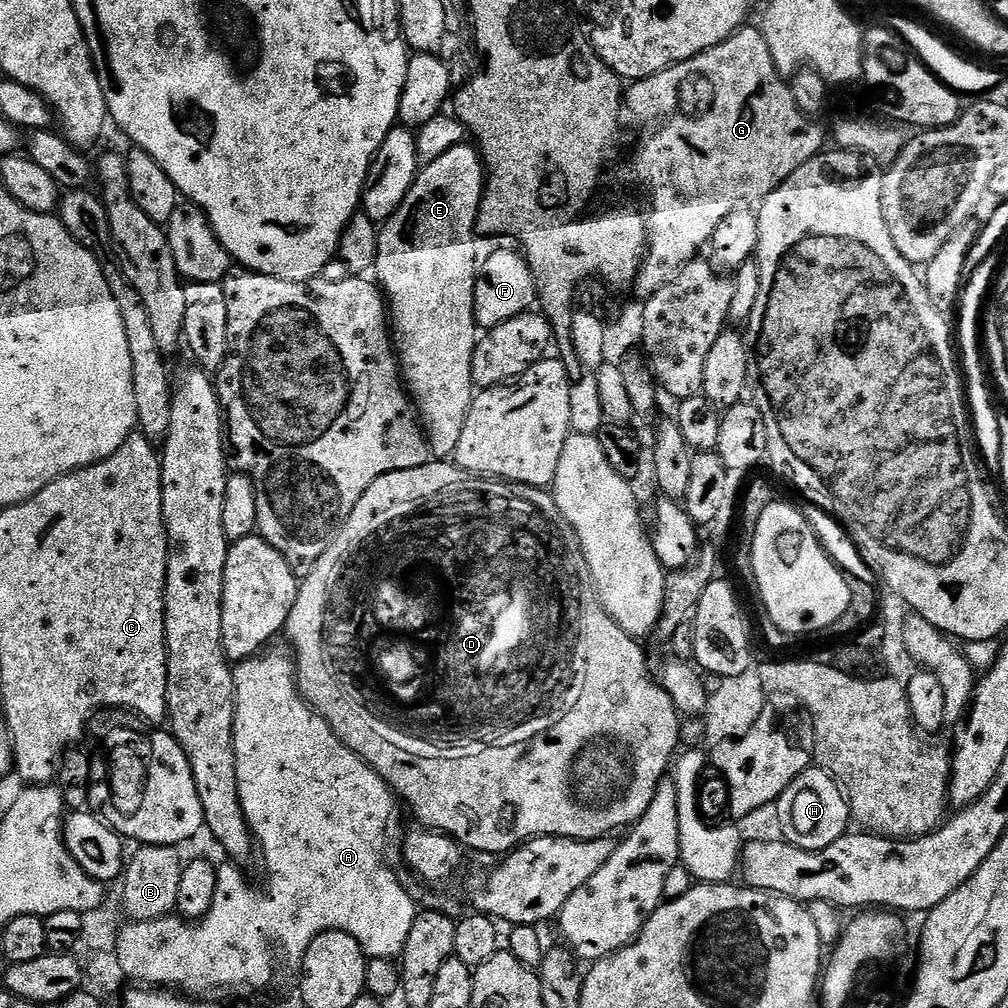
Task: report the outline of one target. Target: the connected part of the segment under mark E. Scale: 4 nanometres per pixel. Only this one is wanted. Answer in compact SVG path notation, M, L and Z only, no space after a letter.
M465 142L446 150L442 158L434 158L434 162L421 167L410 194L379 233L374 276L376 274L375 279L390 305L394 347L406 381L406 391L423 421L429 453L436 458L455 457L458 438L462 438L462 426L466 426L466 414L474 395L472 355L478 339L474 314L474 286L478 271L476 215L480 199L484 197L485 179L483 159L471 143Z

